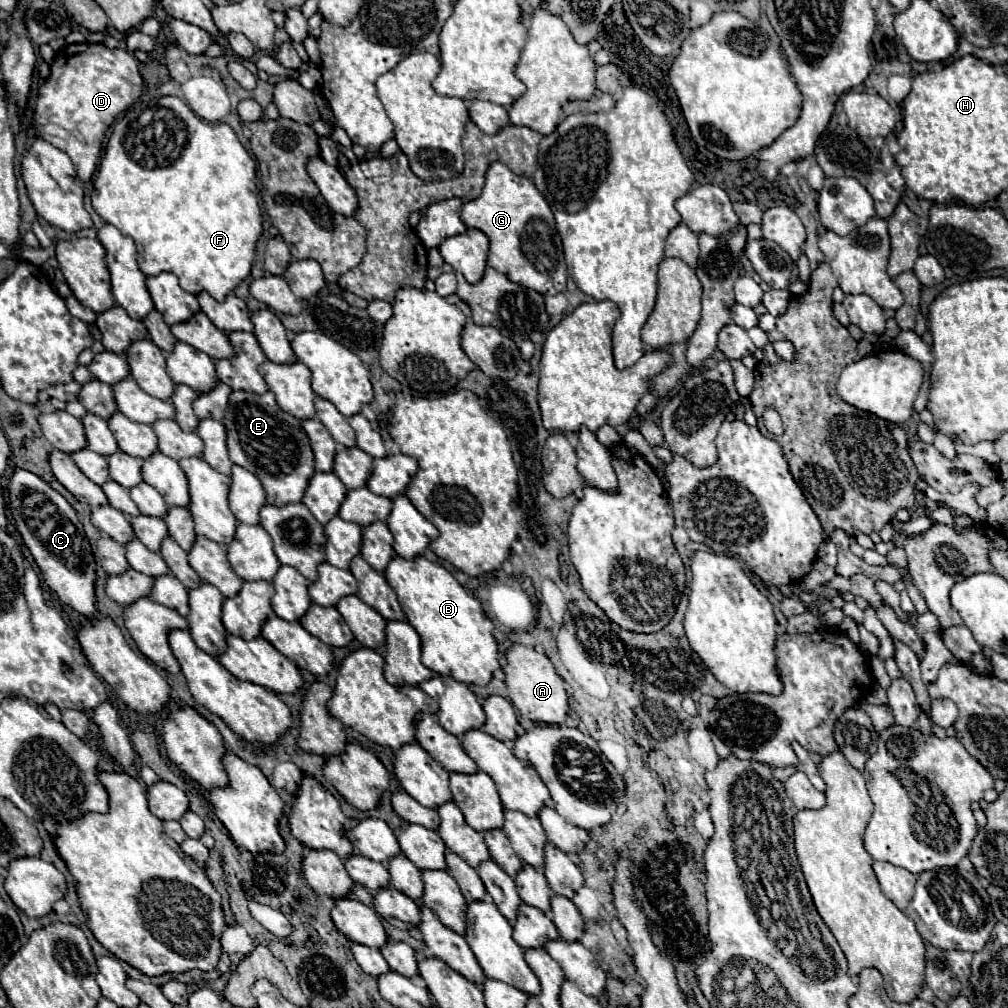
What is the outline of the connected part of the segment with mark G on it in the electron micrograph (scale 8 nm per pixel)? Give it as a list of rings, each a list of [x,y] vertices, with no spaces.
[[[493,162],[485,174],[481,196],[463,204],[461,220],[465,226],[477,228],[489,238],[487,264],[505,274],[511,282],[541,294],[559,294],[565,290],[567,266],[561,238],[555,230],[555,218],[529,178],[513,174],[501,162]]]

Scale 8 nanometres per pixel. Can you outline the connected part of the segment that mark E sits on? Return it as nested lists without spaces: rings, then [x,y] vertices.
[[[231,392],[223,426],[227,430],[227,448],[231,462],[243,466],[261,480],[269,504],[285,506],[289,502],[301,502],[307,482],[315,472],[313,452],[309,438],[301,428],[301,422],[277,406],[273,392]]]

